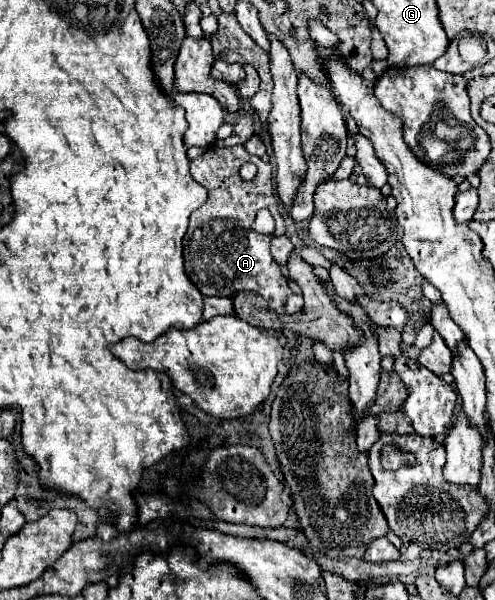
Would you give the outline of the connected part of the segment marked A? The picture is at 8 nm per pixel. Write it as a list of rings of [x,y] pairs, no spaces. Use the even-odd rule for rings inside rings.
[[[209,146],[199,158],[189,164],[191,176],[203,188],[207,188],[207,202],[191,214],[187,234],[183,238],[185,274],[203,296],[227,296],[237,292],[257,292],[269,302],[269,308],[277,314],[297,314],[303,308],[303,298],[297,296],[281,272],[281,264],[273,258],[269,242],[271,236],[253,230],[253,220],[259,208],[269,208],[275,214],[275,236],[285,234],[285,218],[279,212],[279,202],[273,192],[271,164],[251,156],[243,146],[221,148]],[[243,162],[253,162],[259,170],[251,182],[243,182],[239,168]]]

